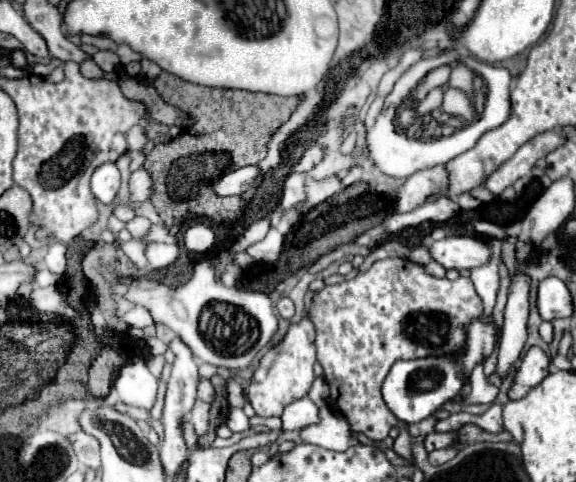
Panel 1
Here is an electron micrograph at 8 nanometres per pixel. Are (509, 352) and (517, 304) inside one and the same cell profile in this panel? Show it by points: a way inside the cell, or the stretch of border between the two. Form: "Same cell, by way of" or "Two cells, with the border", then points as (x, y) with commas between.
Same cell, by way of (515, 328)

